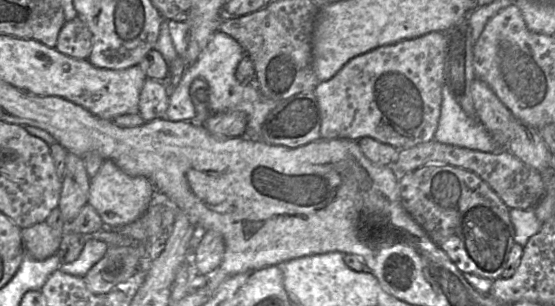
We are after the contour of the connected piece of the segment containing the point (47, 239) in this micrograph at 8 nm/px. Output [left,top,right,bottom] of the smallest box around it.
[21,221,64,260]

